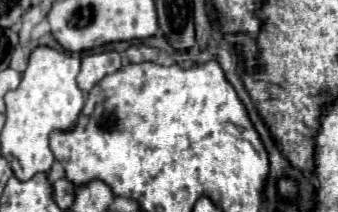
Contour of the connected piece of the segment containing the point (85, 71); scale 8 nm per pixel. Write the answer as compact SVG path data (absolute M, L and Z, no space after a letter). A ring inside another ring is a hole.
M106 52L106 54L90 54L82 58L82 70L78 74L78 88L88 94L96 82L100 82L104 76L116 72L122 68L122 56L118 52Z

